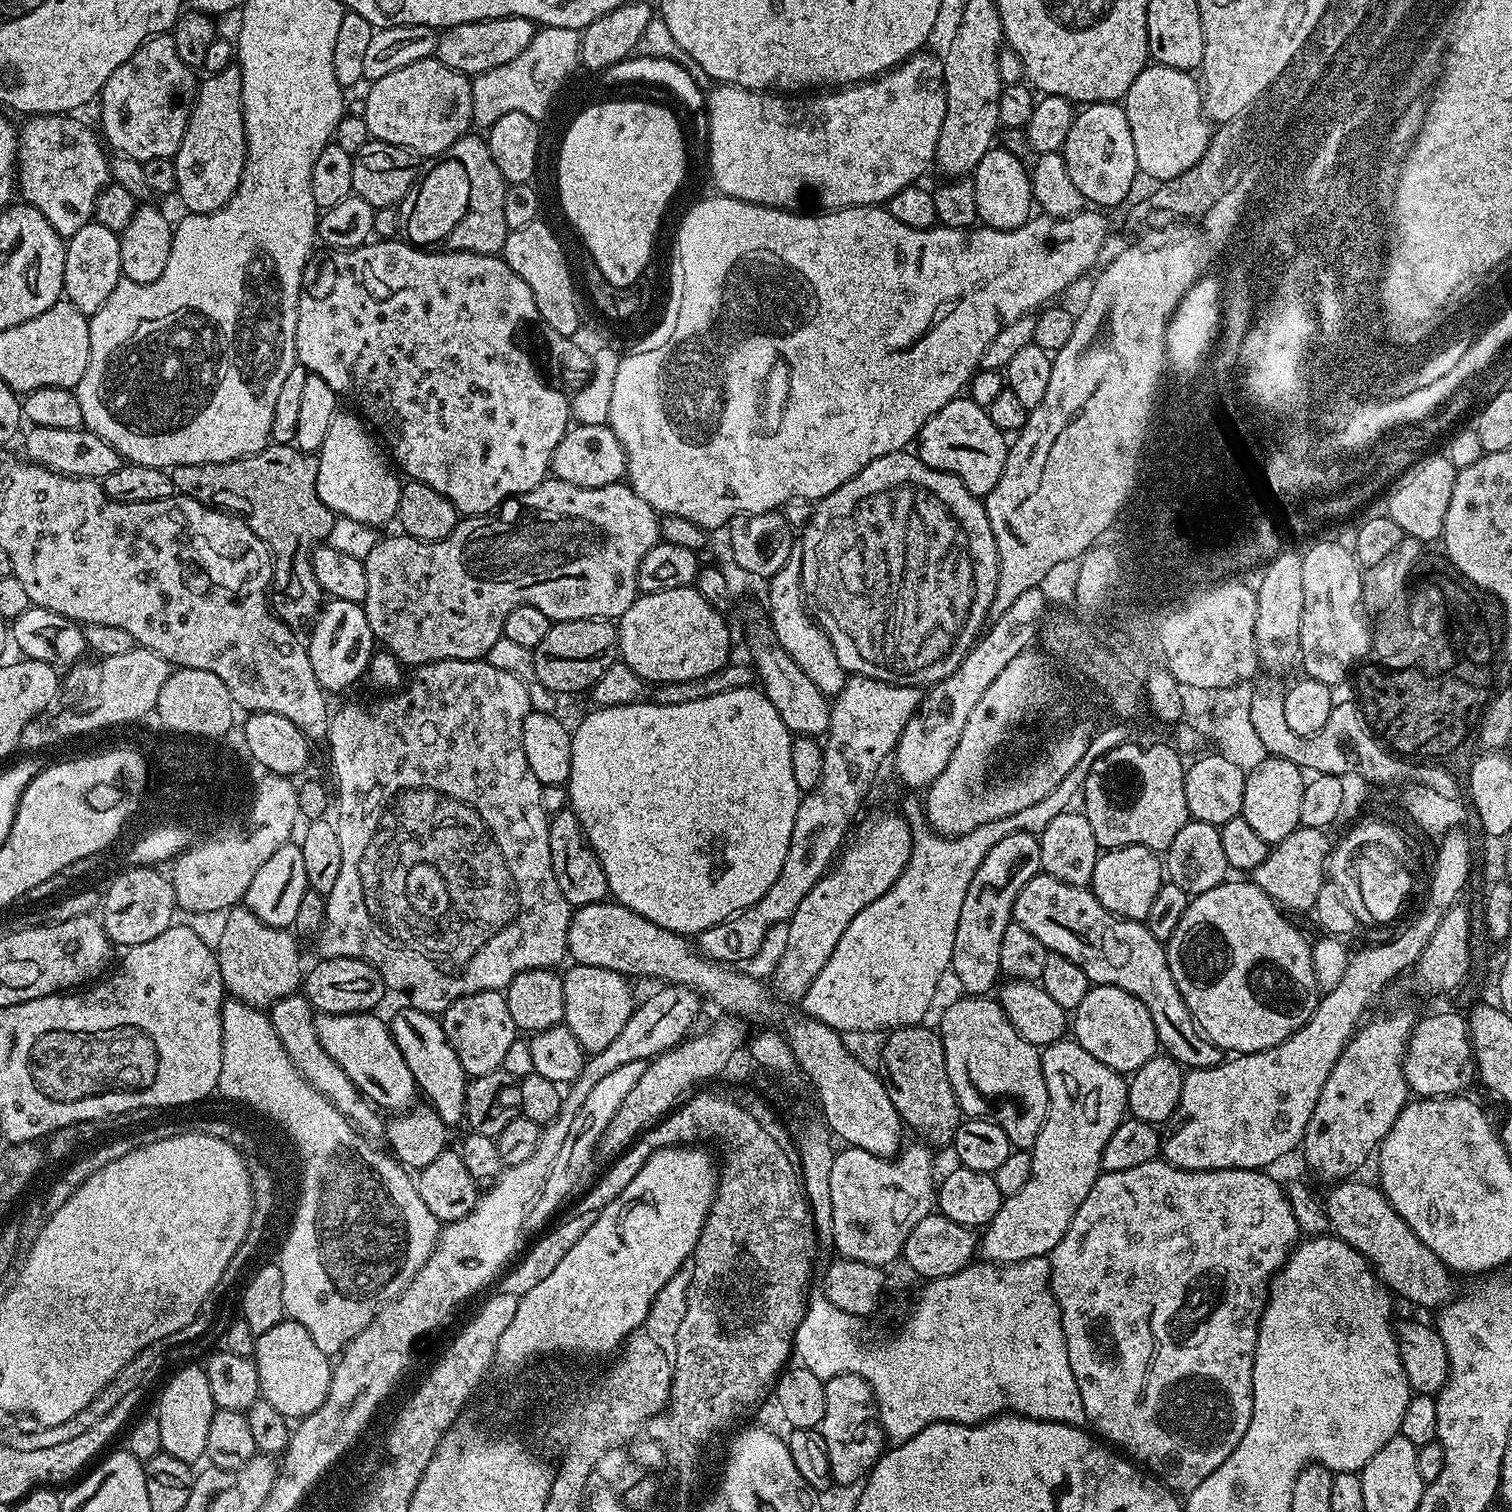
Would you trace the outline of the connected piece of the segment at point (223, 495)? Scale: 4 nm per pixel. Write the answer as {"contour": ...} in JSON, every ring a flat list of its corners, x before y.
{"contour":[[269,443,268,447,262,449,261,452,244,456,240,460,231,460,221,464,187,464,171,469,171,474,179,495,188,496,192,500,227,510,241,517,244,523,250,526,250,530,254,530,254,534,262,538,262,542,272,553,274,561,270,585,270,607,276,617,289,626,304,623,307,625,309,621,315,621,320,615,322,593,318,578,314,574,312,553,314,546,327,541,330,530,336,525,338,519,336,513,331,512,325,506,322,498,318,498,317,457,292,444]]}

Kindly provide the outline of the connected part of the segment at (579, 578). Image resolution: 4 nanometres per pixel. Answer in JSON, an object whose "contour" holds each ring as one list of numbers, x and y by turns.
{"contour":[[545,478,534,490,526,490,520,496,511,496,502,505,502,513,486,516,470,516,461,519,455,530,445,540,416,540,412,536,395,534,389,540,377,539,374,550,365,556,364,569,366,570,366,598,363,602,363,610,366,614,366,622,370,622,370,630,377,641,380,640,385,649,391,652,401,665,419,666,433,664,435,660,478,660,487,657,490,646,498,642,504,635,504,623,519,604,534,606,546,614,554,622,562,620,610,620,615,621,636,601,638,589,636,580,640,577,640,563,642,558,656,544,661,543,660,516,649,504,642,502,638,494,629,488,627,483,611,484,610,486,598,486,597,488,583,488,574,486,565,480]]}

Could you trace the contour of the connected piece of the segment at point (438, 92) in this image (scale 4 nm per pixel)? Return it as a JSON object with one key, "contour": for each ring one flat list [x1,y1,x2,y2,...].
{"contour":[[438,58,419,60,410,66,402,66,402,70,386,74,386,78,371,81,369,88,372,89,369,90,368,96,363,97,363,118,369,137,408,148,421,158,439,157,447,148,454,146,458,138,469,135,471,128,468,127,473,127,471,79,462,72,450,70,450,66,446,66]]}

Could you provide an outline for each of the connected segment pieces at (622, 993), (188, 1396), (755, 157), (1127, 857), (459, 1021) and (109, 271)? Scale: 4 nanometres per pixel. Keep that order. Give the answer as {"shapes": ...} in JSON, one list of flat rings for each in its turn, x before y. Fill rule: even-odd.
{"shapes":[[[573,963,572,969,563,973,562,994,564,995,563,1023,572,1032,572,1037,585,1053,606,1050,618,1034,622,1034,622,1026,630,1018,634,1007,632,988,627,979,614,970,606,970,598,966,586,966]],[[198,1363,180,1368,164,1384,154,1415,162,1433,162,1450,182,1462,192,1464,206,1453,206,1437,210,1434,210,1418,216,1413,214,1394,210,1394,210,1382]],[[921,50,908,60,903,60,891,72,875,80,863,80,861,84,841,86,823,94,773,94,772,92,755,92,752,88,739,88,733,84,717,83,706,96,706,115,708,130,708,168,712,171,712,180,719,191,735,200,745,200,751,204,765,204,767,208,792,210,799,200,804,200,808,192,813,192,820,199,820,208,835,210,838,208,866,208,887,205,898,190,917,183,920,175,933,167,938,146,938,134,942,134,942,118,946,118,946,86,944,85,944,61,939,55,931,56,928,50]],[[1127,844,1124,848,1101,851,1094,866,1090,891,1102,902,1106,910,1125,920,1147,921,1150,906,1158,890,1166,882,1166,868,1161,857,1146,846]],[[500,990,458,998,442,1014,442,1023,450,1046,454,1046,454,1054,458,1054,458,1062,462,1062,469,1077,501,1071,510,1042,518,1038,514,1018,510,1018,510,1006,506,1006,504,992]],[[95,222,82,226,78,234,67,237,64,267,64,296,84,316,91,317,114,294,120,274,120,238,106,226]]]}

